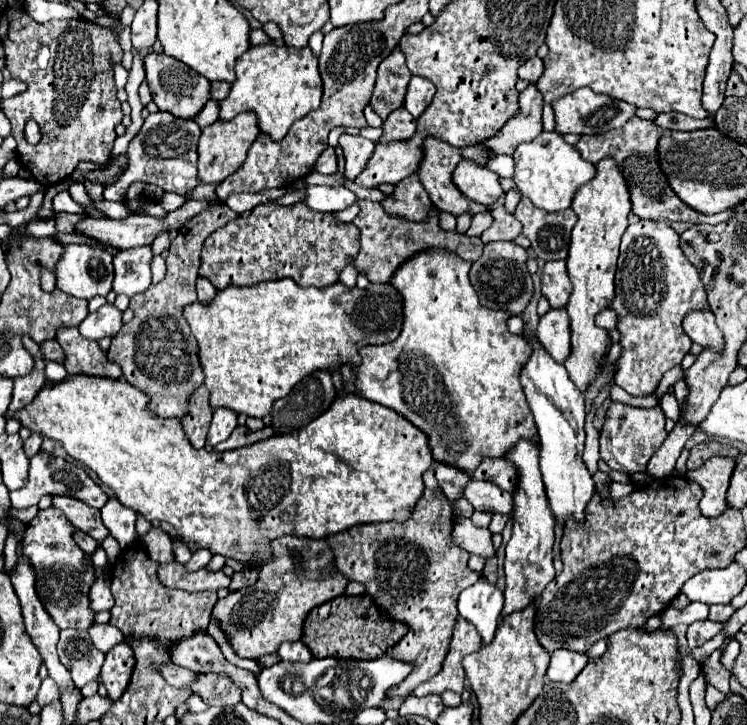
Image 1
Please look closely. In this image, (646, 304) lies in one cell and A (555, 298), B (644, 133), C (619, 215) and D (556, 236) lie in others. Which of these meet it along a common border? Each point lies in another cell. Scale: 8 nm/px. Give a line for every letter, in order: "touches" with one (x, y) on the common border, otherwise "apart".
A: apart
B: touches (656, 218)
C: touches (616, 265)
D: apart

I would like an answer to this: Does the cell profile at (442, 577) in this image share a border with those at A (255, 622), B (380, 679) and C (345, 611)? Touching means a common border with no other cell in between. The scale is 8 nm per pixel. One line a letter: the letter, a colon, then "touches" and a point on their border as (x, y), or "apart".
A: touches (334, 560)
B: touches (403, 679)
C: touches (388, 619)

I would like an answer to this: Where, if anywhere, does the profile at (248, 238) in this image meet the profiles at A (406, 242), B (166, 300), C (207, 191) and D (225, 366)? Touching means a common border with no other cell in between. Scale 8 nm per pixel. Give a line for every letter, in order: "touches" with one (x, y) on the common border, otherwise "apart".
A: touches (359, 239)
B: touches (206, 239)
C: apart
D: touches (278, 279)

